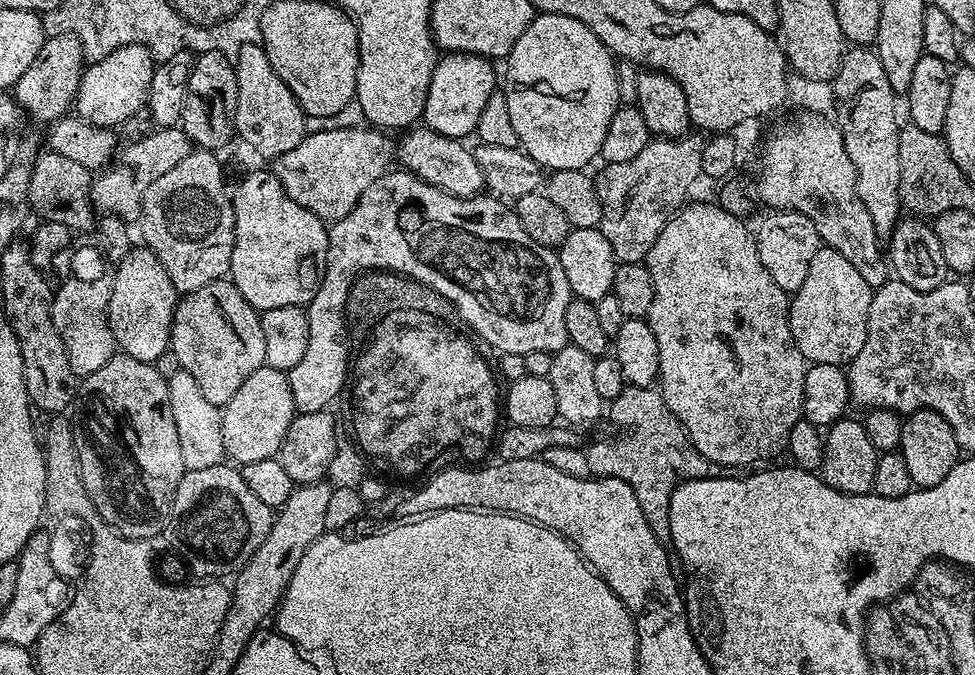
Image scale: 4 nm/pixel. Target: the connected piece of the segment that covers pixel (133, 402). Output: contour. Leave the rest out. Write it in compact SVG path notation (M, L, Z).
M114 354L106 366L94 370L94 374L83 377L76 389L74 401L74 427L76 430L76 449L78 450L78 462L82 470L82 482L86 486L86 494L94 502L98 514L108 525L116 529L122 536L128 536L132 540L148 540L156 536L160 531L165 531L172 514L174 494L178 490L178 482L185 474L185 466L182 462L182 445L178 442L178 426L174 426L174 414L170 410L170 394L168 393L168 381L158 374L155 364L138 362L138 358L130 358L123 354Z

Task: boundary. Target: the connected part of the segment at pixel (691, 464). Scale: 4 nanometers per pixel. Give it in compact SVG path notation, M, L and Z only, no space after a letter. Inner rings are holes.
M624 387L622 394L611 400L610 416L611 412L613 422L621 428L620 436L613 440L600 440L584 448L588 471L593 477L609 476L626 482L630 490L634 490L634 498L638 498L638 506L642 506L642 514L646 514L650 530L654 530L659 540L668 542L668 511L674 489L684 480L706 480L713 476L723 476L726 469L723 464L707 460L693 446L686 430L678 418L674 418L655 387Z

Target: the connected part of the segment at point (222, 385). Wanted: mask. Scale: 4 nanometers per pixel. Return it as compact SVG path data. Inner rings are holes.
M228 278L210 282L202 286L202 290L185 292L176 302L170 351L178 354L181 372L190 374L190 378L198 382L198 387L208 401L217 406L226 405L230 398L234 398L238 386L242 386L242 382L246 382L254 370L265 367L266 341L262 338L260 313L250 306L250 302L246 302L246 298L242 298L240 291Z

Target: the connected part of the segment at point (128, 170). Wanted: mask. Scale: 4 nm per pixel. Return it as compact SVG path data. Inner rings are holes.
M179 126L156 128L146 138L125 143L123 148L118 158L113 159L112 163L93 179L92 207L97 213L125 218L135 217L139 213L140 202L146 190L154 186L154 182L158 182L158 178L162 178L166 170L174 170L174 166L178 166L182 158L194 151L192 139Z

